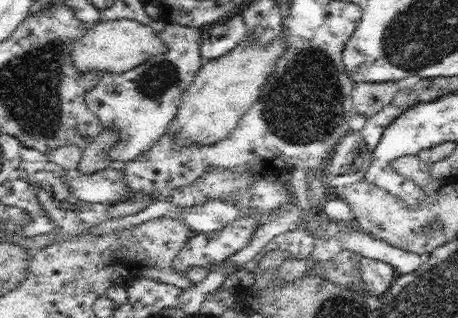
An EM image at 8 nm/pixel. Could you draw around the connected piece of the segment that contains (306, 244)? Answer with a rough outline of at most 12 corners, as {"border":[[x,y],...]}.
{"border":[[303,229],[274,237],[244,268],[254,272],[272,249],[291,257],[310,259],[316,237]]}

